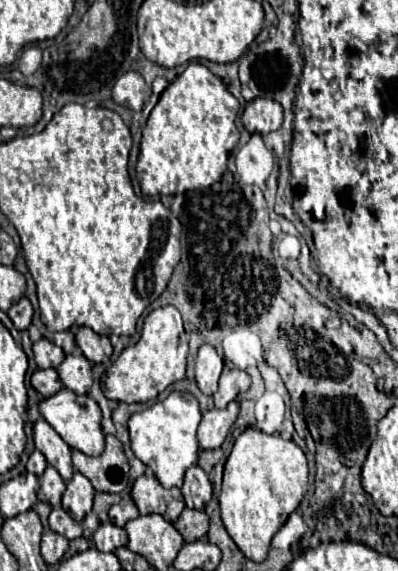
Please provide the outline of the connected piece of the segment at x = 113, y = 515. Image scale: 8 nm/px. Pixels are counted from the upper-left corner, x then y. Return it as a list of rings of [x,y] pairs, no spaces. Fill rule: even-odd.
[[[128,500],[128,502],[124,502],[124,504],[114,504],[112,508],[110,508],[108,517],[112,524],[116,524],[116,526],[124,526],[128,520],[134,520],[134,518],[138,518],[140,514],[138,514],[138,510],[134,508],[134,502],[132,500]]]

